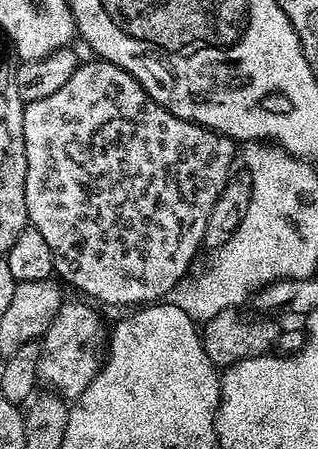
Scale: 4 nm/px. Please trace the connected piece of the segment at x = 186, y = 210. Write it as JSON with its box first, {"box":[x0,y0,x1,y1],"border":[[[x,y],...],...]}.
{"box":[23,58,239,306],"border":[[[89,58],[89,61],[78,63],[71,74],[55,94],[47,98],[39,98],[39,102],[26,104],[23,114],[23,138],[27,150],[27,214],[29,224],[43,234],[47,246],[51,246],[53,255],[53,271],[66,285],[78,288],[90,301],[101,304],[133,304],[129,306],[148,306],[162,298],[168,297],[173,289],[182,283],[181,279],[189,272],[197,251],[202,251],[207,230],[207,218],[211,218],[211,210],[223,194],[225,185],[231,179],[229,171],[233,168],[233,159],[239,156],[239,148],[230,136],[222,132],[213,132],[198,124],[187,122],[183,118],[175,118],[159,102],[155,102],[143,90],[143,86],[134,76],[127,74],[119,66],[100,58]]]}

